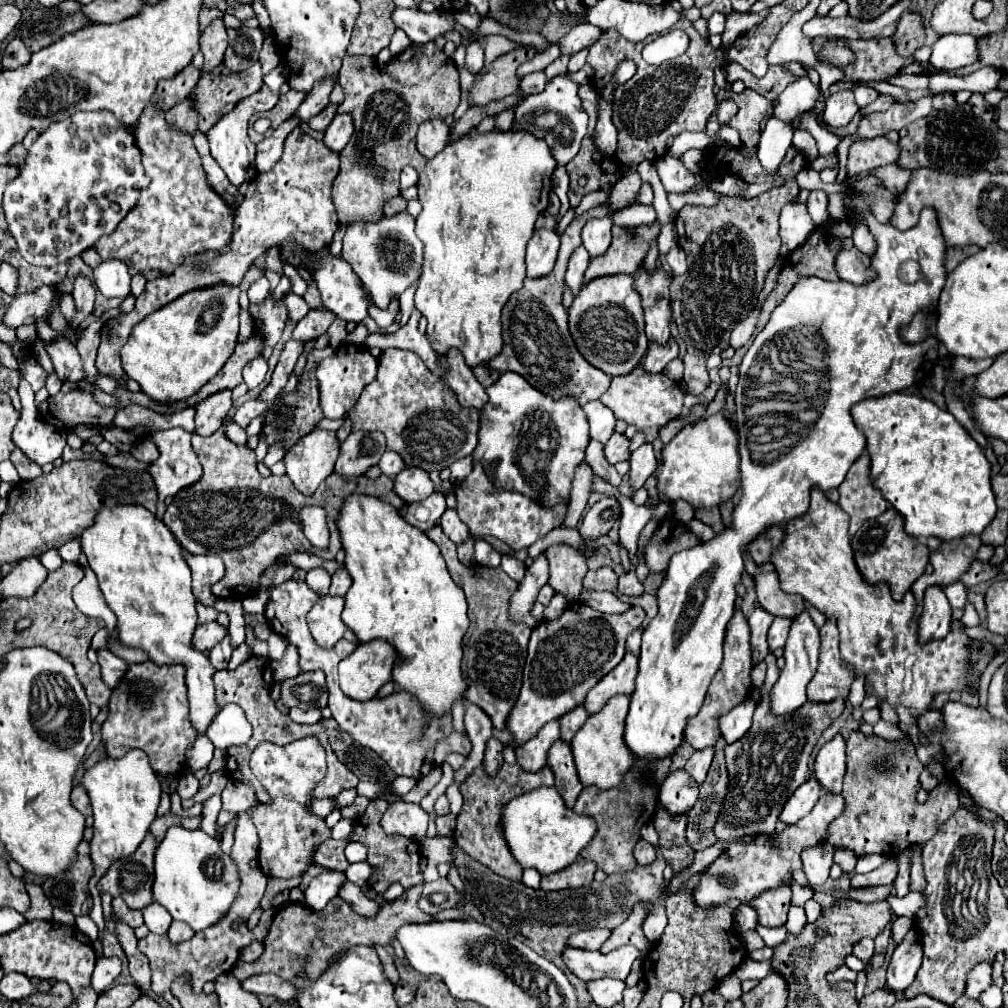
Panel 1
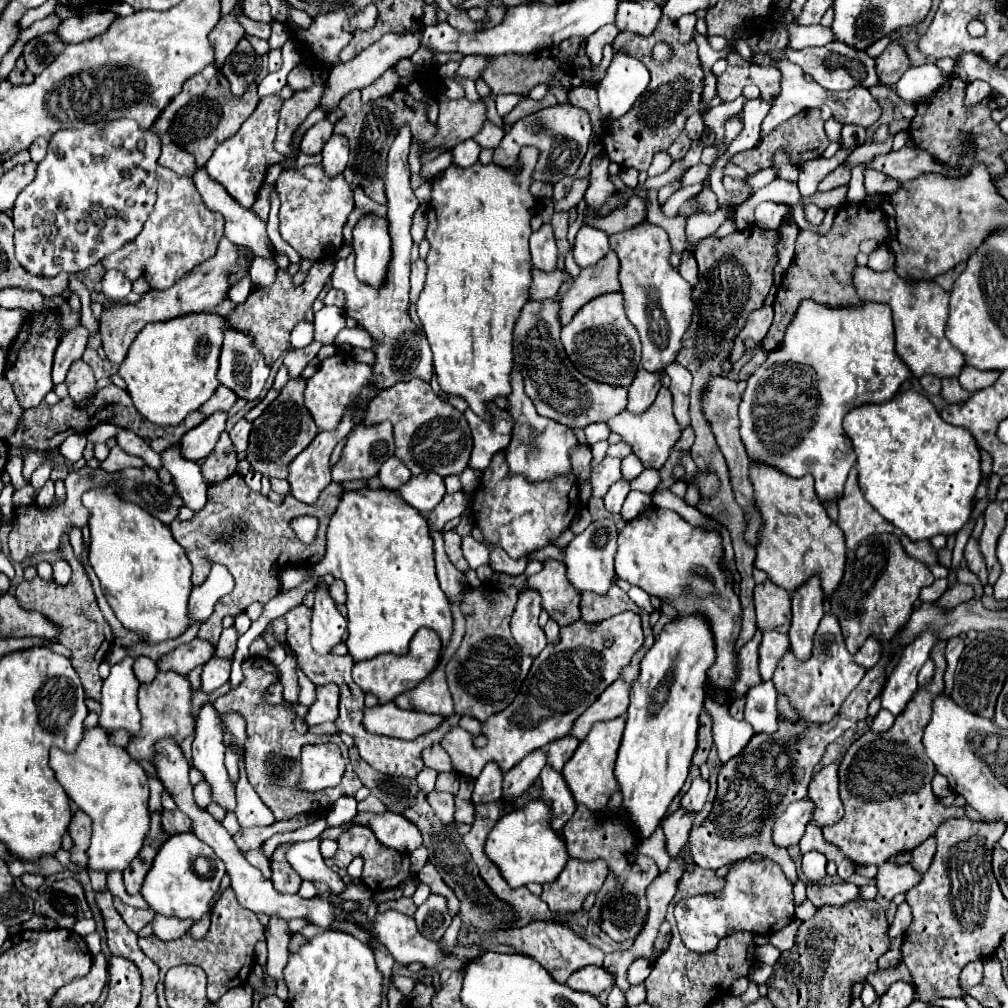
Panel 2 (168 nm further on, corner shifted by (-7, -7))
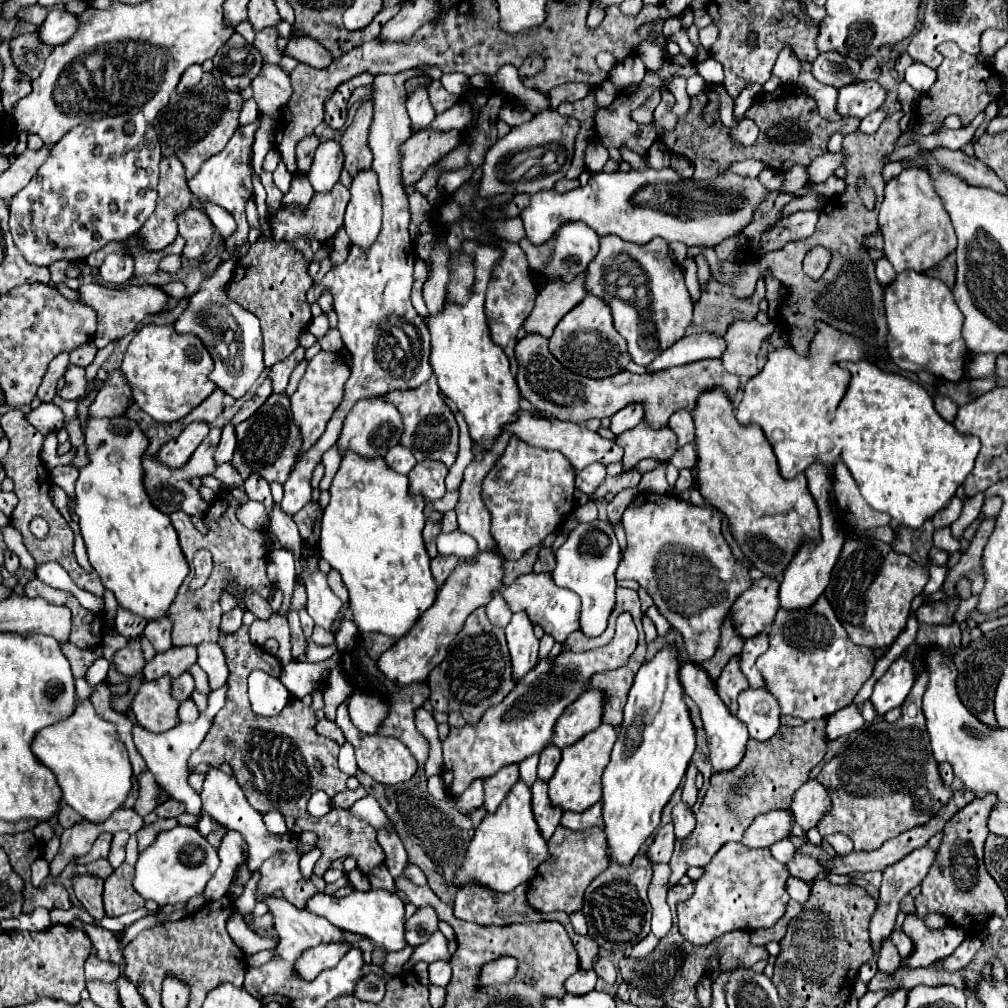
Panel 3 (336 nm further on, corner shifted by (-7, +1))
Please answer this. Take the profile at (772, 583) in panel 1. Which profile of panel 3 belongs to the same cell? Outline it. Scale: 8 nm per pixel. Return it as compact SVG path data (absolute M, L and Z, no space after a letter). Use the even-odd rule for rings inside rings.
M774 578L754 580L730 608L730 622L738 636L752 638L766 634L778 612L778 582Z

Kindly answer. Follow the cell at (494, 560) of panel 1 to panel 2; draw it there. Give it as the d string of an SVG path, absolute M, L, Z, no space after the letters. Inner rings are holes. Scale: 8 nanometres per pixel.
M466 536L462 538L462 550L464 550L464 556L470 564L470 568L478 568L478 566L488 566L488 548L474 540L472 536Z

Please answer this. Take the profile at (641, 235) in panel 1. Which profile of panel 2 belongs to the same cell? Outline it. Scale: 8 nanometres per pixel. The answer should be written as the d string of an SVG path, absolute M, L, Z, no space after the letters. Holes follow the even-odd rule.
M608 252L598 264L588 266L580 272L580 276L572 282L568 294L560 298L560 322L568 324L572 316L592 298L604 292L620 290L620 260L616 260L616 252Z

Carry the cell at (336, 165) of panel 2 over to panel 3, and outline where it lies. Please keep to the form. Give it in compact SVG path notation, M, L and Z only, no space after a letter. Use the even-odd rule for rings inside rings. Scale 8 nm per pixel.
M328 140L322 142L316 150L312 168L308 172L308 182L312 184L314 192L328 192L338 182L340 172L344 168L344 156L338 142Z

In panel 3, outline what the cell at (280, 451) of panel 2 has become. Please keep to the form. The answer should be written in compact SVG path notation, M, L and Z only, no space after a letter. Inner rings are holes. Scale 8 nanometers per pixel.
M272 394L252 418L236 426L236 440L232 466L240 472L242 480L246 480L250 474L258 474L266 482L284 484L296 464L300 450L300 430L292 422L290 398L286 394Z

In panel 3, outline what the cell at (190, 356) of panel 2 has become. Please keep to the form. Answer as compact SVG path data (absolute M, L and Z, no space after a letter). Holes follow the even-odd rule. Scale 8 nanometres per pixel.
M150 324L132 338L120 370L132 388L134 402L156 422L170 424L184 418L216 390L208 380L212 368L214 362L210 354L194 334L178 334L170 324Z

